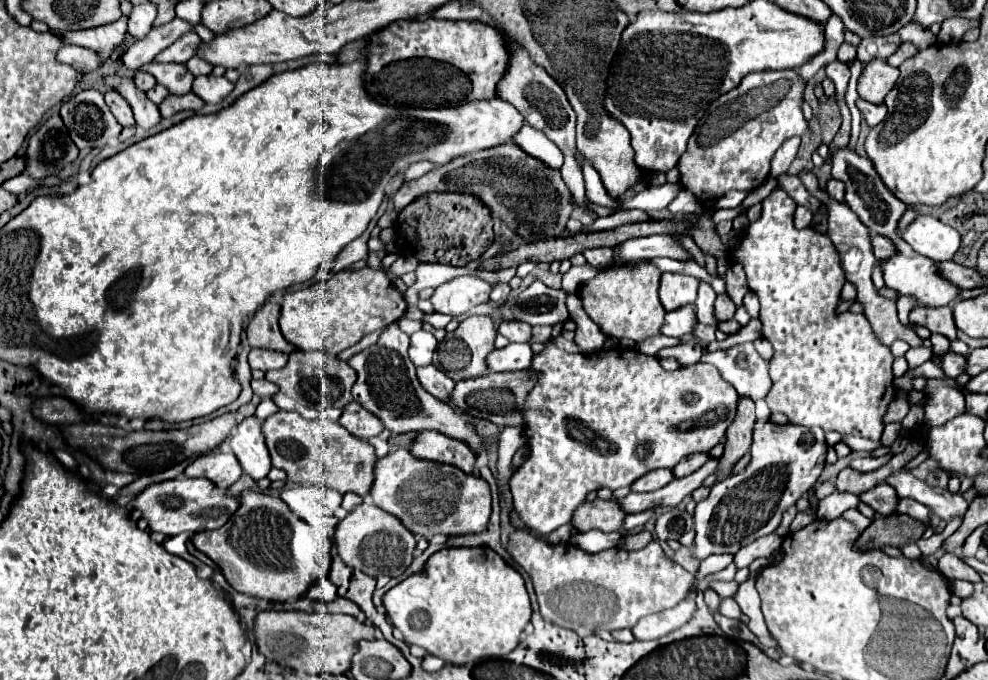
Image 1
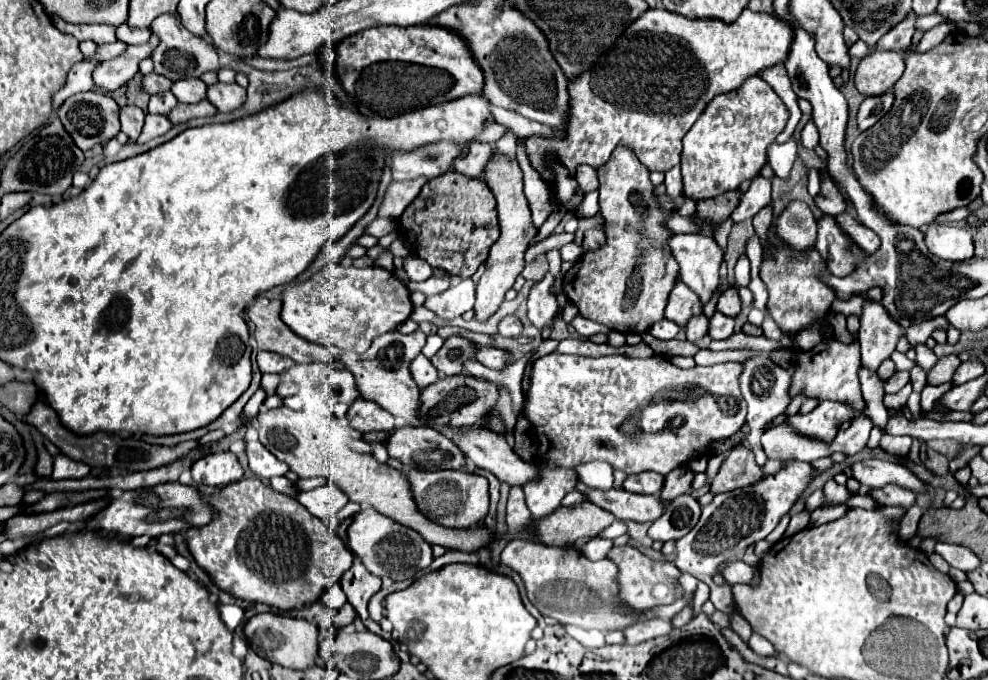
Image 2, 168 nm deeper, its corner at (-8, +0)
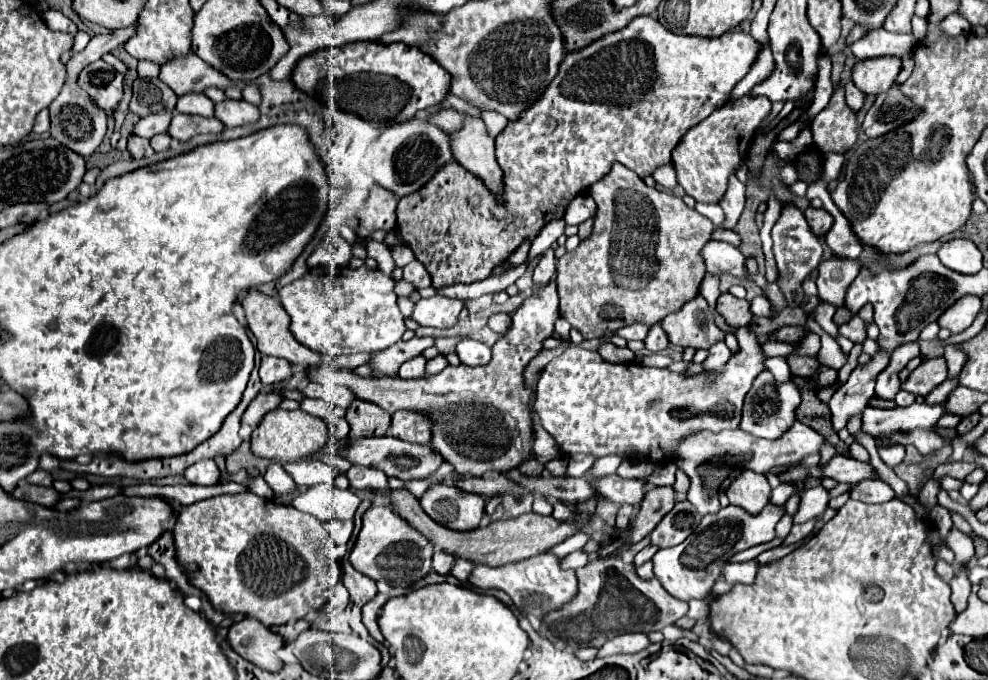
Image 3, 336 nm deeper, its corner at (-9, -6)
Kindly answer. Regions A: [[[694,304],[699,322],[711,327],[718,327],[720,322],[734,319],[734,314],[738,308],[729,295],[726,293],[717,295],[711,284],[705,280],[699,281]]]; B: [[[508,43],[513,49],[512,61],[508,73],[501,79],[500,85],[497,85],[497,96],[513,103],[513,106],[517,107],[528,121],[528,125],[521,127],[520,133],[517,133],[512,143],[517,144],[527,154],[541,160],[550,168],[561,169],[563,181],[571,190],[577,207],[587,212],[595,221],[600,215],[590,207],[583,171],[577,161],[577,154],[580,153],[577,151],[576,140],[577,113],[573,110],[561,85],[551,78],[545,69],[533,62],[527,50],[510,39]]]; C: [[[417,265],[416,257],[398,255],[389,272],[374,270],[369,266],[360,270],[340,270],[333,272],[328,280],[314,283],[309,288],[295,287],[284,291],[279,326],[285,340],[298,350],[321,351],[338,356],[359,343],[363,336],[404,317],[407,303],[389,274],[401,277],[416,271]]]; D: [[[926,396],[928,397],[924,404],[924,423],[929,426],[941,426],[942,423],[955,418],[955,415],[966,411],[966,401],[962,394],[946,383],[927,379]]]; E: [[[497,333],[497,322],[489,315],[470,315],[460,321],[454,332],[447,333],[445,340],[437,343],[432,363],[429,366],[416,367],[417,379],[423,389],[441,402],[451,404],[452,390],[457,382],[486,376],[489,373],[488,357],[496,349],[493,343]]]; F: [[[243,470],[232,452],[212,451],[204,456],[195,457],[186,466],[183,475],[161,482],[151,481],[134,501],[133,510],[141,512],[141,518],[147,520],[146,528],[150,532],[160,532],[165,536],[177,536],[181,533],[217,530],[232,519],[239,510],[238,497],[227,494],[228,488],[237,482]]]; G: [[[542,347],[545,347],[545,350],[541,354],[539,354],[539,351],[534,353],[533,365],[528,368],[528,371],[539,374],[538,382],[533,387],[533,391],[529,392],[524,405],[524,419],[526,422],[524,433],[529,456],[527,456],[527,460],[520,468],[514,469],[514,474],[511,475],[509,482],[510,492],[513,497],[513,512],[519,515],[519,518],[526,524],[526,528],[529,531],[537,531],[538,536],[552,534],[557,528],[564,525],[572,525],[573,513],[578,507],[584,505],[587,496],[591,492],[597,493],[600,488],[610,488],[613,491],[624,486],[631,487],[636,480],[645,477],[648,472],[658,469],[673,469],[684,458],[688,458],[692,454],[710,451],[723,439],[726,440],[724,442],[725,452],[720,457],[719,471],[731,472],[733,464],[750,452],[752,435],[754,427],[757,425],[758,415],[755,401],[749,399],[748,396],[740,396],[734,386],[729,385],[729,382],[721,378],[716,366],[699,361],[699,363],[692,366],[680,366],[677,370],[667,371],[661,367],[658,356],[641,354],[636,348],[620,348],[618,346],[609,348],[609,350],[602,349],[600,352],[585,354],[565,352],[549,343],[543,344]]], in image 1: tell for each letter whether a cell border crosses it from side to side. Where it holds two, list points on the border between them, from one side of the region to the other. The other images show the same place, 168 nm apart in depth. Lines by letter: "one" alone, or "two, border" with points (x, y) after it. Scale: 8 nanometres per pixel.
A: two, border (717, 295), (713, 303), (713, 316), (719, 322)
B: two, border (528, 125), (530, 124), (541, 131), (560, 151), (563, 157), (560, 168)
C: one
D: one
E: two, border (431, 363), (444, 373), (455, 383)
F: two, border (183, 475), (187, 477), (204, 477), (226, 492)
G: two, border (740, 396), (736, 400), (735, 415), (725, 430), (725, 438)

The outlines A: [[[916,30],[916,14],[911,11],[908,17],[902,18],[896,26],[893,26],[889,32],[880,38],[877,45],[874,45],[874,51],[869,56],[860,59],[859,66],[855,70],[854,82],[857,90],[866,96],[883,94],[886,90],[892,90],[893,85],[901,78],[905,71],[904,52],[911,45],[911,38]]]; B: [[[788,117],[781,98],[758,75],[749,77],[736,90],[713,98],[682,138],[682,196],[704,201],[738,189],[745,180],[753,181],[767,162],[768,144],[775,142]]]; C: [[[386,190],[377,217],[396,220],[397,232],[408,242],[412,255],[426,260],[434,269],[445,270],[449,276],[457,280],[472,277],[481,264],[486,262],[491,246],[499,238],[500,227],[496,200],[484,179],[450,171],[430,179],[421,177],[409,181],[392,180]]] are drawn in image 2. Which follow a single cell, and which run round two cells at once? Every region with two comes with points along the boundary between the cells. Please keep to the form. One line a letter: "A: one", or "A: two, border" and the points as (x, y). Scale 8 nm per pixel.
A: two, border (874, 49), (893, 50), (903, 53)
B: one
C: two, border (428, 179), (412, 200), (395, 219)

